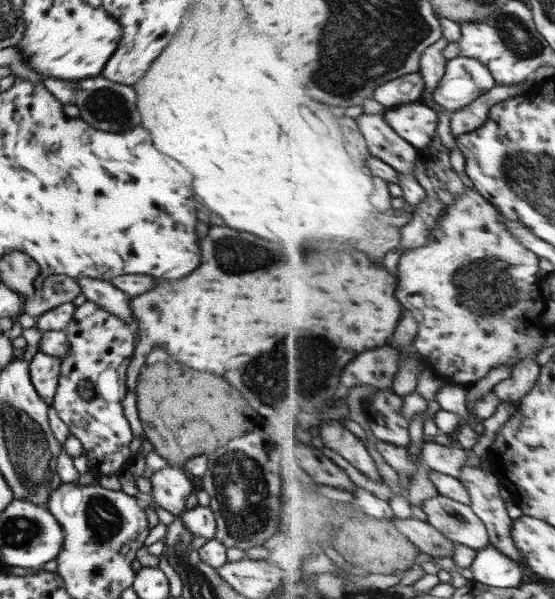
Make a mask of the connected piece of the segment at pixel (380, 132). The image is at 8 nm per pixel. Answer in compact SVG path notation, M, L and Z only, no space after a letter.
M385 112L362 113L356 121L373 156L381 158L399 173L415 174L418 149L389 125Z

